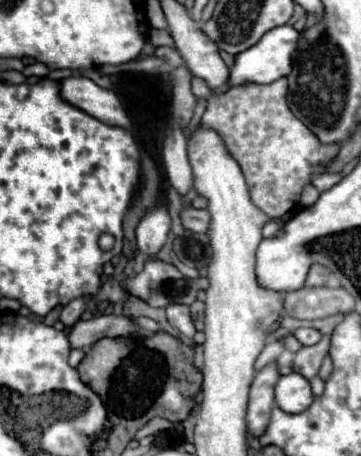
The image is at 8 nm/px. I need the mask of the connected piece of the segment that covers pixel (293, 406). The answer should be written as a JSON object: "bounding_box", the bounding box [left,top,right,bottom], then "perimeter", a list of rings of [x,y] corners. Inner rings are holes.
{"bounding_box":[275,372,315,414],"perimeter":[[[291,372],[279,378],[275,386],[275,400],[281,410],[289,414],[297,414],[303,412],[307,406],[311,406],[315,396],[311,394],[309,380],[297,372]]]}

